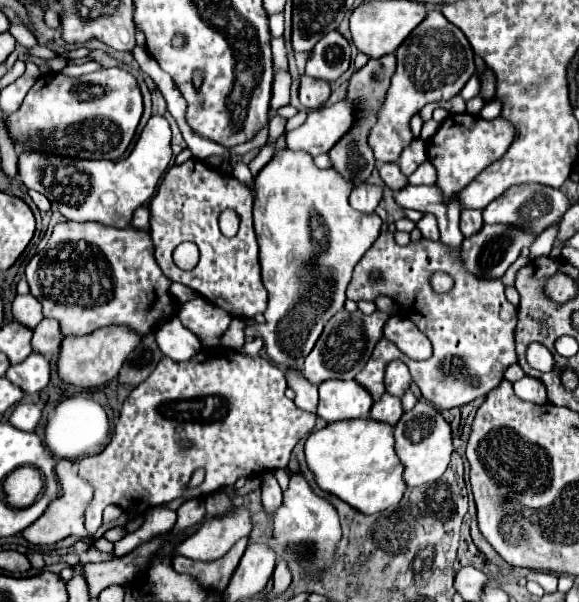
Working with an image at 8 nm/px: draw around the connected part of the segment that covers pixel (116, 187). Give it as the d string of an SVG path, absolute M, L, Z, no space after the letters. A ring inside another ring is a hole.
M151 116L145 124L135 148L123 160L81 160L81 158L61 158L61 156L47 156L47 154L19 154L19 178L21 182L37 192L43 192L51 202L59 202L59 212L69 222L99 222L103 226L113 228L127 228L131 226L133 212L149 202L157 190L159 180L163 178L165 170L171 162L171 128L163 116Z

